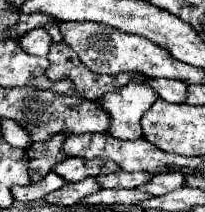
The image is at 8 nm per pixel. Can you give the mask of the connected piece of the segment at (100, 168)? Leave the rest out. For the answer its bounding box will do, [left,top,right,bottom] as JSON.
[53,158,119,182]

